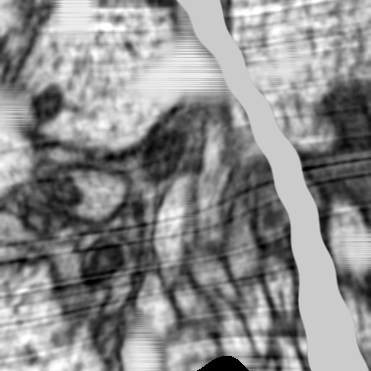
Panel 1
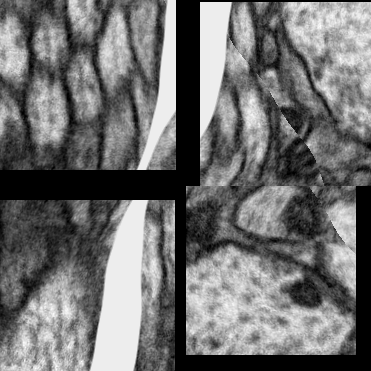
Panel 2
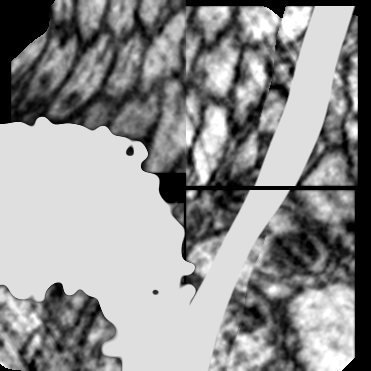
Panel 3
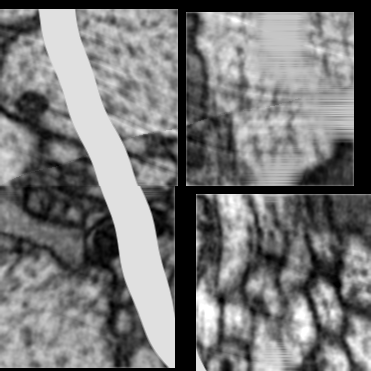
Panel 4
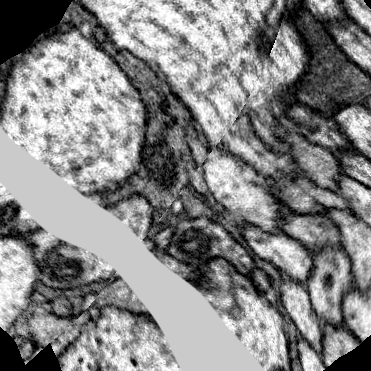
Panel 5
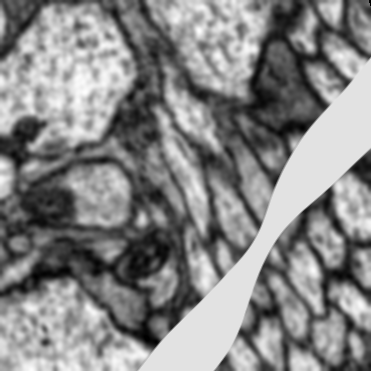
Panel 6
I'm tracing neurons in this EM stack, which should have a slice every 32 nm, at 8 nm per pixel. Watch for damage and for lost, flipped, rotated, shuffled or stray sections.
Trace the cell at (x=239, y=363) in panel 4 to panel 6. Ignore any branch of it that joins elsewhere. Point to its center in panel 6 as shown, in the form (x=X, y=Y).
(x=270, y=339)

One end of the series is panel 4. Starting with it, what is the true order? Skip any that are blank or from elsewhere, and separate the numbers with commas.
4, 5, 1, 6, 2, 3

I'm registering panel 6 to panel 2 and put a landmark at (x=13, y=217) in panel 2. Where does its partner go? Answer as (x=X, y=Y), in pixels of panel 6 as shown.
(x=296, y=96)

